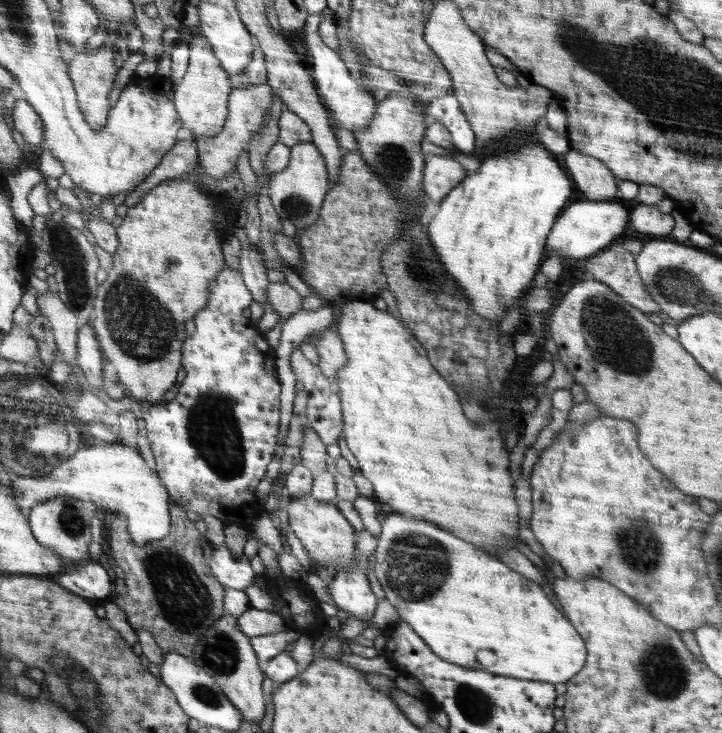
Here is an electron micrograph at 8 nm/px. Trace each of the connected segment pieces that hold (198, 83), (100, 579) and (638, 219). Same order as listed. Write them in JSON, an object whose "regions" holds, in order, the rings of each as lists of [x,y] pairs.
{"regions":[[[[202,35],[194,37],[189,43],[188,69],[176,84],[174,97],[172,97],[182,126],[191,131],[194,140],[212,138],[223,129],[228,116],[228,98],[232,90],[229,74],[214,56],[209,42]]],[[[88,560],[72,566],[66,573],[62,573],[57,581],[60,586],[85,600],[90,598],[104,599],[112,588],[114,582],[111,571],[100,566],[100,563]]],[[[640,203],[630,210],[630,232],[646,232],[654,236],[669,235],[676,226],[676,218],[675,214],[662,213],[655,205]]]]}

